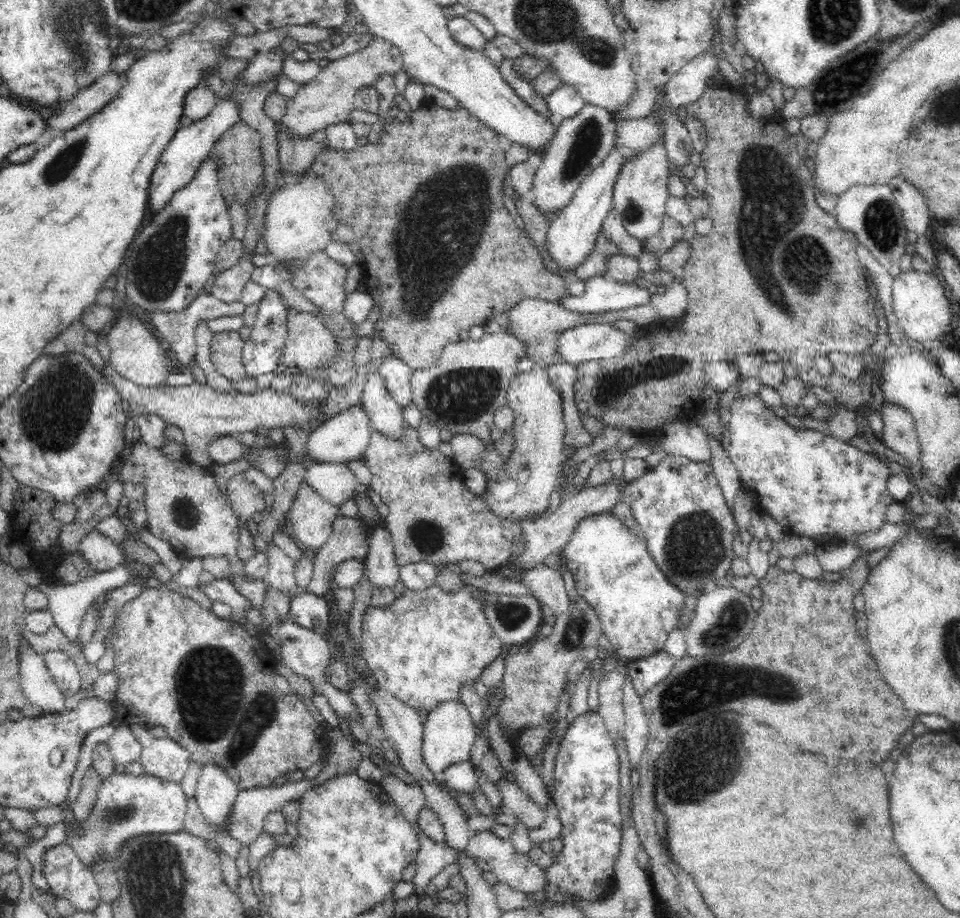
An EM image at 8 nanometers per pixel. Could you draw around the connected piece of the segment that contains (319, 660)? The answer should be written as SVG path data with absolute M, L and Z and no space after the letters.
M288 621L280 625L276 639L279 641L280 659L283 658L284 662L292 669L292 672L308 679L314 690L321 692L328 699L337 716L342 716L347 722L354 721L354 714L356 714L354 701L350 699L347 691L334 688L326 679L325 670L328 664L331 663L330 646L326 642L326 638L296 624L294 621Z

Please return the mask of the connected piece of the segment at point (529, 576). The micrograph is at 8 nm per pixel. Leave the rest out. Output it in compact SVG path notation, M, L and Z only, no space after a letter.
M538 564L524 574L523 582L542 605L552 609L554 616L570 612L571 604L564 587L563 576L558 572Z

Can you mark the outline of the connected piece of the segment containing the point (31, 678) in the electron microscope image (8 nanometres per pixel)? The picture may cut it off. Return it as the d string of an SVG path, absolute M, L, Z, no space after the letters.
M18 634L18 674L21 690L28 703L40 706L44 714L64 711L64 697L43 656L30 646L23 634Z

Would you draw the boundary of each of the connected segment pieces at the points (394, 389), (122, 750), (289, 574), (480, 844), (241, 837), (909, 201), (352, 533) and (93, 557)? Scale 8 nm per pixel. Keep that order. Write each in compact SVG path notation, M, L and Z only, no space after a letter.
M390 356L378 360L379 373L386 383L388 392L402 410L412 406L410 376L412 369L400 359Z
M126 725L116 727L106 743L118 768L123 769L132 762L140 761L143 748L131 727Z
M271 540L267 544L265 556L268 557L268 576L266 582L270 588L288 596L290 602L300 594L295 580L295 562Z
M491 829L478 831L470 838L465 854L468 857L474 857L476 860L482 860L490 868L490 872L499 880L500 883L508 885L512 890L530 893L544 893L547 887L547 876L530 858L520 853L512 845L512 840L500 838L495 835Z
M302 779L300 781L286 781L282 786L273 785L270 787L260 787L255 789L244 789L238 793L236 800L230 808L228 820L224 826L213 826L206 822L215 833L222 833L228 835L240 842L240 846L250 846L252 842L262 834L262 826L264 818L268 812L281 811L285 803L290 801L298 801L301 796L308 791L316 788L313 782L315 779Z
M896 176L889 184L897 207L904 215L907 230L925 236L932 214L929 212L929 206L924 202L924 196L900 176Z
M338 512L332 529L326 544L317 550L313 578L308 586L309 592L322 598L333 588L328 576L335 566L350 559L363 561L369 549L368 528L362 518L347 518Z
M96 529L82 536L77 550L88 566L94 568L98 573L113 570L119 564L125 564L128 569L130 568L132 576L137 571L134 563L121 560L120 547Z

